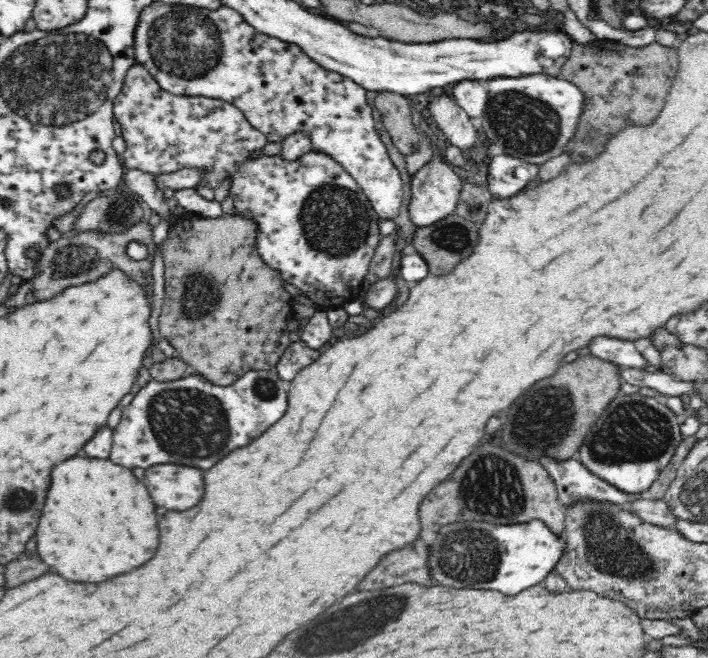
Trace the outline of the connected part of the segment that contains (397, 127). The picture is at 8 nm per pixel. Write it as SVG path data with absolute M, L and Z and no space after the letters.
M378 92L375 110L379 112L380 121L386 127L393 145L405 156L417 152L420 136L412 123L410 104L405 95Z

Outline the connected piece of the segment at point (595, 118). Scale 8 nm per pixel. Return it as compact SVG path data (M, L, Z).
M600 39L600 42L598 42L598 40L596 40L596 42L592 41L592 44L586 43L584 46L583 44L573 42L571 44L570 56L563 64L559 74L561 79L566 79L567 81L573 82L584 93L584 110L582 110L582 114L580 114L580 120L578 120L578 129L576 130L576 134L574 134L574 138L570 140L568 148L566 148L566 150L570 150L570 152L572 152L572 160L576 160L576 162L584 162L584 160L588 160L588 158L594 158L594 156L598 156L598 154L602 152L604 144L610 140L610 136L612 136L614 132L618 132L620 128L628 128L627 126L634 125L634 122L638 122L640 125L649 125L650 122L654 122L654 118L660 114L660 110L662 110L662 106L664 106L664 98L666 98L666 94L668 94L668 90L673 83L673 78L676 76L678 69L679 60L677 48L661 45L657 41L643 47L626 46L625 44L622 44L618 41L611 41L608 39Z

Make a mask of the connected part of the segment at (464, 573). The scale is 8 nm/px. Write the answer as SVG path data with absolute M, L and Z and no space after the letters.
M540 520L497 525L484 521L458 521L437 530L437 536L429 546L427 566L436 584L500 590L506 596L514 596L545 580L555 570L565 546L564 536L554 534Z

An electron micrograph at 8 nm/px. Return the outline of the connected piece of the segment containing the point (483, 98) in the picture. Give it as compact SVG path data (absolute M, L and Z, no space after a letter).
M461 80L455 83L452 85L451 96L473 121L484 114L489 101L484 82L478 80Z

